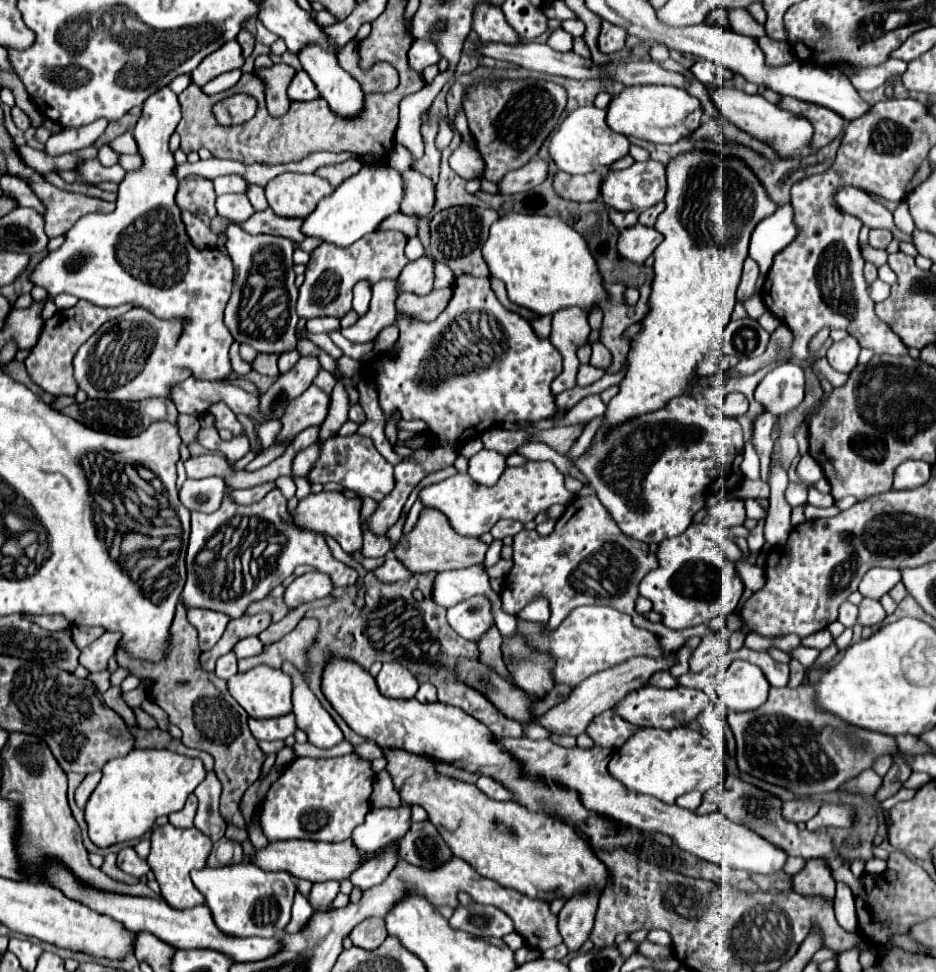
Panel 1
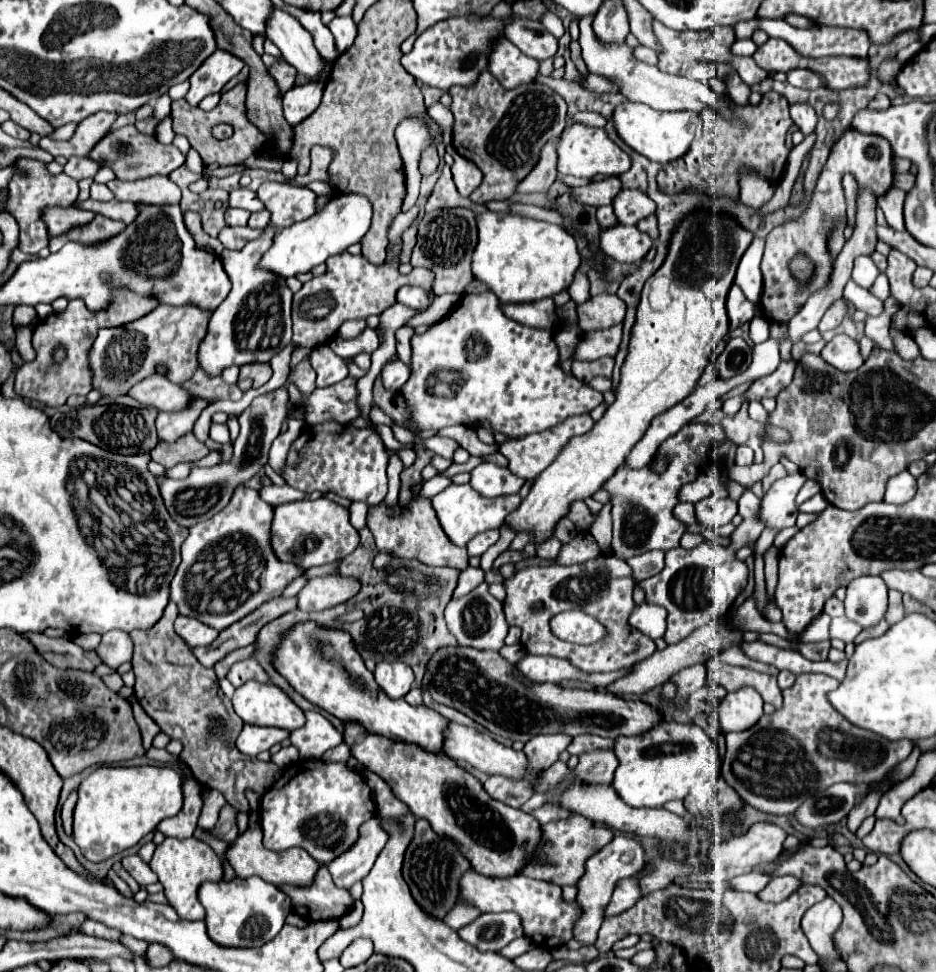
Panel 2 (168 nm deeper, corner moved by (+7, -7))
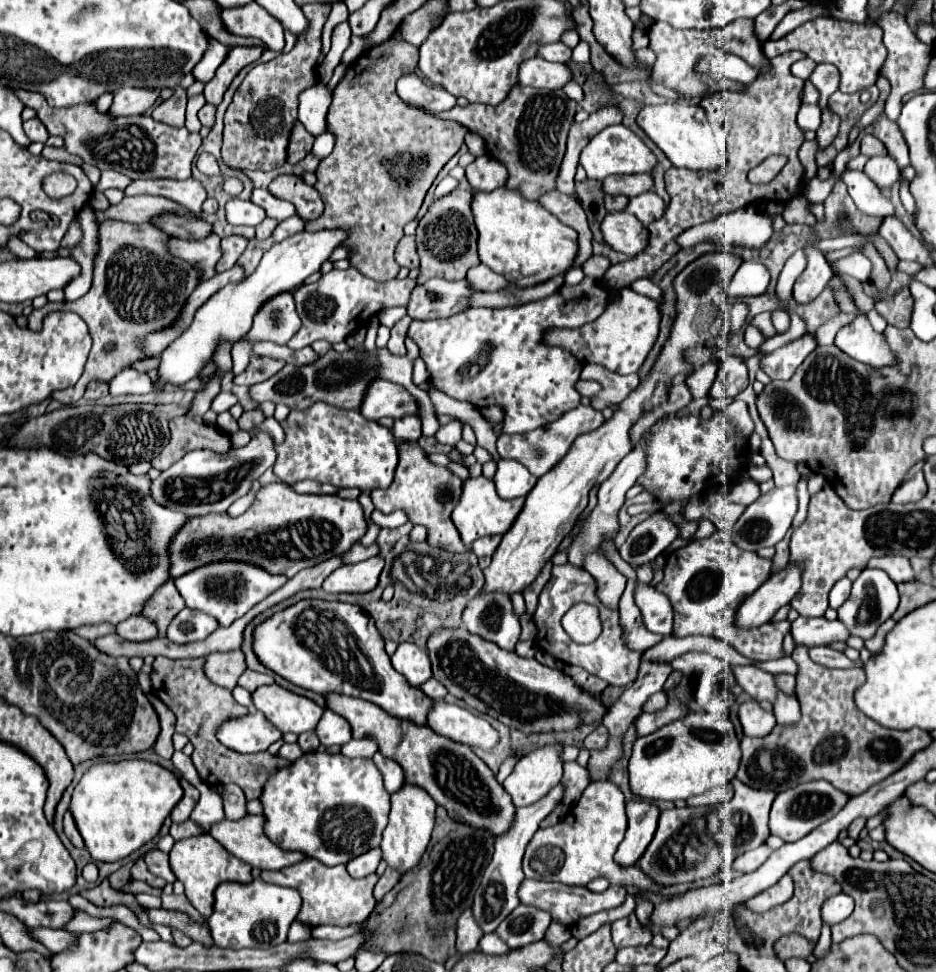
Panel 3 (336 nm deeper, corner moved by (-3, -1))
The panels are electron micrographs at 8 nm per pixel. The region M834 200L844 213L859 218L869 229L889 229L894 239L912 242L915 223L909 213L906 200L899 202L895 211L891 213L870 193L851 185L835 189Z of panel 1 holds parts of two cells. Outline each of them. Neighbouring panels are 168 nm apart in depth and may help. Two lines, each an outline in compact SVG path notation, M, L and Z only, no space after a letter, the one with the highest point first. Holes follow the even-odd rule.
M847 185L835 189L834 200L845 213L859 218L869 229L889 229L894 239L912 242L912 235L902 234L893 221L893 214L884 208L872 195L857 187Z
M903 200L899 202L892 214L895 227L902 234L912 235L913 230L915 230L915 223L913 223L912 216L909 213L907 201Z

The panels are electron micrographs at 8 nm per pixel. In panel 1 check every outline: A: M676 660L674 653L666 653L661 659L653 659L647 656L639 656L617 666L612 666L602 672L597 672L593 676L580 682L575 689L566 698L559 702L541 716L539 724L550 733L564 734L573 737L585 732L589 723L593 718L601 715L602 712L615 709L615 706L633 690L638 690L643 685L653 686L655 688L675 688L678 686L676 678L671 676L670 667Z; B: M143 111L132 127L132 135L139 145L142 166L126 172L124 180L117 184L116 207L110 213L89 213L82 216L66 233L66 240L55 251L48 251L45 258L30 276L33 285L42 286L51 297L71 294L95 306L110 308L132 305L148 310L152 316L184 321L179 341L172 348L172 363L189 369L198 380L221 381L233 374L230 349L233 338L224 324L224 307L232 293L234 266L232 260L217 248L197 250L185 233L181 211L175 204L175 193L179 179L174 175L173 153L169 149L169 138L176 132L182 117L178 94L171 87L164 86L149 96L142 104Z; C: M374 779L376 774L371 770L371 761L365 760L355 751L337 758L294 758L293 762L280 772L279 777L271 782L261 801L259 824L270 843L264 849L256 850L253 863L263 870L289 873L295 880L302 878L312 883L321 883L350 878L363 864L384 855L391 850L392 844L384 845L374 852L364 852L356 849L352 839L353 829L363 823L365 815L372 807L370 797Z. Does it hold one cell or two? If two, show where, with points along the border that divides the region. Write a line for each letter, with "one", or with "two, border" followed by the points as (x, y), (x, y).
A: two, border (668, 669), (663, 668), (655, 671), (645, 681), (646, 684)
B: one
C: two, border (351, 837), (336, 842), (301, 838), (270, 842)

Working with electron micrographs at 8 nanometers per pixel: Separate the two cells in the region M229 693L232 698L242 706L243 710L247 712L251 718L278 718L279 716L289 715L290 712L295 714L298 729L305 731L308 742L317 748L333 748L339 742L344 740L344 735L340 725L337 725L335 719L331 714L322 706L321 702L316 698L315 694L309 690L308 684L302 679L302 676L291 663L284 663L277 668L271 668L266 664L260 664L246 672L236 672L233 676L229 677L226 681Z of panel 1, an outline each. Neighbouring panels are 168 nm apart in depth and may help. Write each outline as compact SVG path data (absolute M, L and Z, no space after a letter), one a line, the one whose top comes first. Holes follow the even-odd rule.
M291 663L281 666L292 676L292 712L295 714L298 729L305 731L308 742L317 748L333 748L344 740L340 725L322 706L308 684Z
M260 664L246 672L236 672L226 681L232 698L242 706L251 718L278 718L292 712L292 676L284 672L281 666L271 668Z

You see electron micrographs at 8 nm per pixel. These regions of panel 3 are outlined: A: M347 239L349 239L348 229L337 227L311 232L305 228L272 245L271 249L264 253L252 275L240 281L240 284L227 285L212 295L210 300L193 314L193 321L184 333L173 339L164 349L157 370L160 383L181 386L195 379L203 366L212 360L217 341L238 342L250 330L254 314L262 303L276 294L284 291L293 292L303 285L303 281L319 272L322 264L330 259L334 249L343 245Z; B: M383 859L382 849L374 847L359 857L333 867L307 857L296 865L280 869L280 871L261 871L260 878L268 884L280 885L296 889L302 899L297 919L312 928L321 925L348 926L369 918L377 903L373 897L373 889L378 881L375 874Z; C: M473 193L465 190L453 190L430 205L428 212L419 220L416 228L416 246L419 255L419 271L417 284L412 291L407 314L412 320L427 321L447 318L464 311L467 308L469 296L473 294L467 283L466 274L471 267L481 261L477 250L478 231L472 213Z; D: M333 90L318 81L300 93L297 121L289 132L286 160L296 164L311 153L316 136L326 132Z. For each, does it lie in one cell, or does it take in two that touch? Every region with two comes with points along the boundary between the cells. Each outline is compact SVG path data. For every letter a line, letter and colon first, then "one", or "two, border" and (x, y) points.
A: one
B: two, border (345, 864), (345, 869), (355, 878), (361, 878), (370, 873), (374, 874)
C: two, border (464, 278), (449, 280), (432, 277), (417, 284)
D: two, border (297, 120), (306, 129), (315, 137)

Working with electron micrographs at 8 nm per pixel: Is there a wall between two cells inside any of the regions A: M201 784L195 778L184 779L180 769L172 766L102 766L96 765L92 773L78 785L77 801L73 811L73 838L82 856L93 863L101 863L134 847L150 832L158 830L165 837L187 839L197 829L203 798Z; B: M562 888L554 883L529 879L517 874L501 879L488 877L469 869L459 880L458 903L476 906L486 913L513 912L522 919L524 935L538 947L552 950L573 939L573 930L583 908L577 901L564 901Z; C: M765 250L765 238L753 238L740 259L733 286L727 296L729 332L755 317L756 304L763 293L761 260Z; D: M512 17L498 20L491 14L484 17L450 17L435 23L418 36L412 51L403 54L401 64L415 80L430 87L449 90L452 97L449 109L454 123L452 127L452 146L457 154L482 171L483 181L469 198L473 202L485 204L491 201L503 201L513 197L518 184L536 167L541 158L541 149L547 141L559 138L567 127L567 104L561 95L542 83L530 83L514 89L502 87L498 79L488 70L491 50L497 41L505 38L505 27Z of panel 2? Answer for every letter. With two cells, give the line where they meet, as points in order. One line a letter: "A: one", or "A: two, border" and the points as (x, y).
A: two, border (184, 779), (181, 785), (182, 806), (175, 814), (164, 818), (156, 826), (157, 829)
B: one
C: two, border (733, 285), (744, 295), (755, 304)
D: two, border (487, 70), (484, 70), (468, 86), (455, 85), (448, 89)

